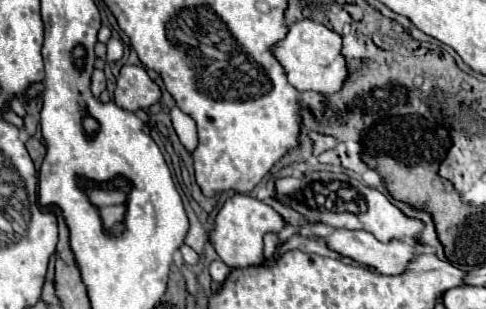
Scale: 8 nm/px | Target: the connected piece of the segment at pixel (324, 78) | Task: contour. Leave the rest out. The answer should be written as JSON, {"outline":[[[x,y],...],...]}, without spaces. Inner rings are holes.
{"outline":[[[301,20],[291,24],[287,38],[275,46],[273,54],[281,62],[281,66],[285,66],[289,82],[299,92],[315,90],[321,94],[335,94],[349,80],[347,60],[341,54],[341,36],[319,22]]]}

